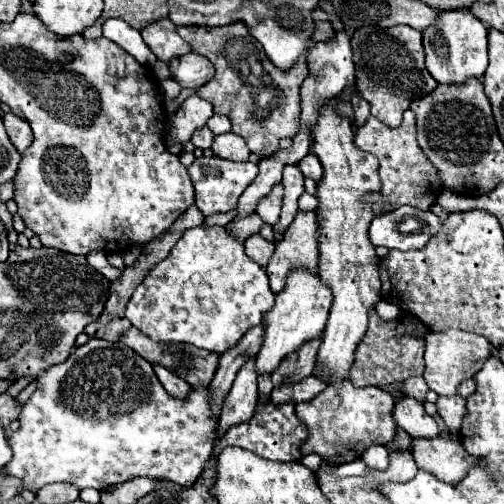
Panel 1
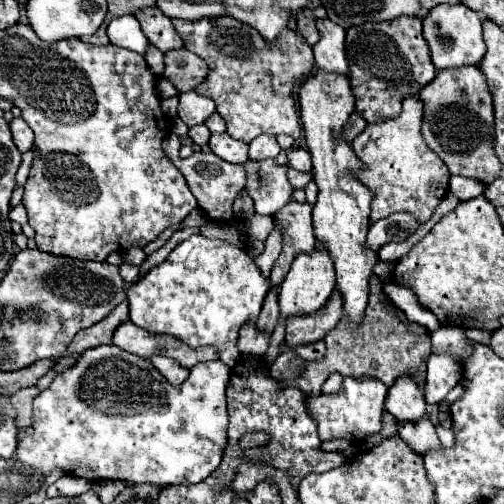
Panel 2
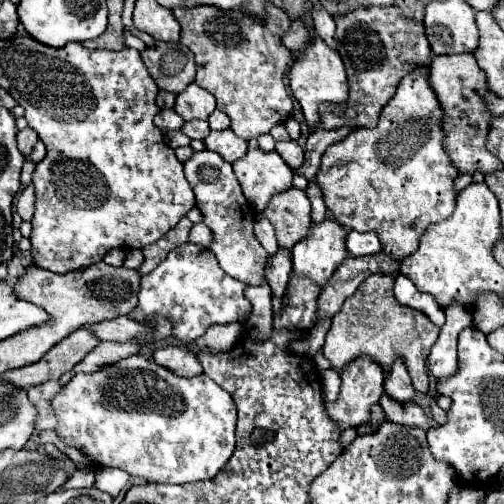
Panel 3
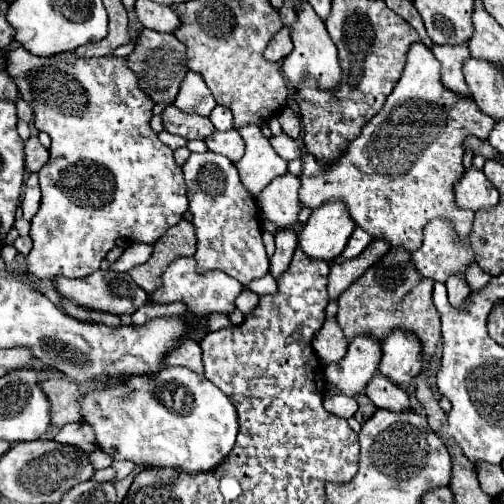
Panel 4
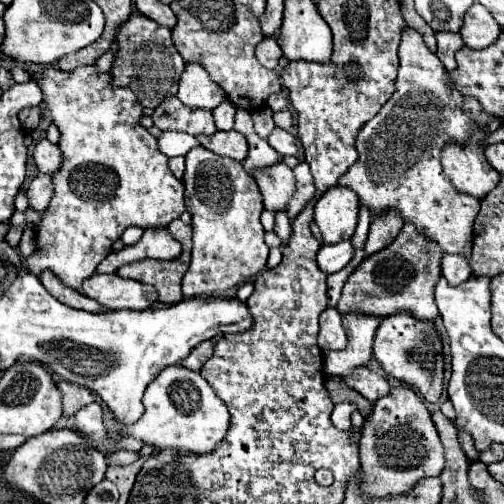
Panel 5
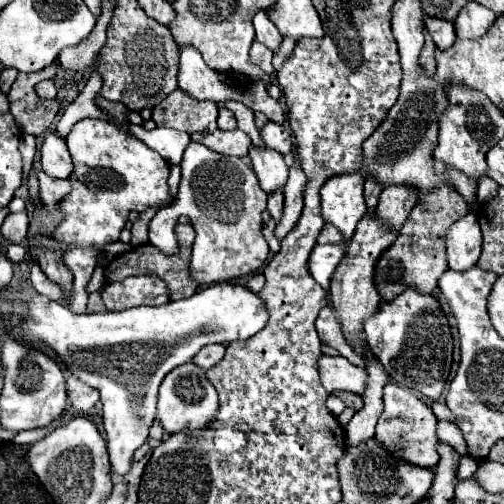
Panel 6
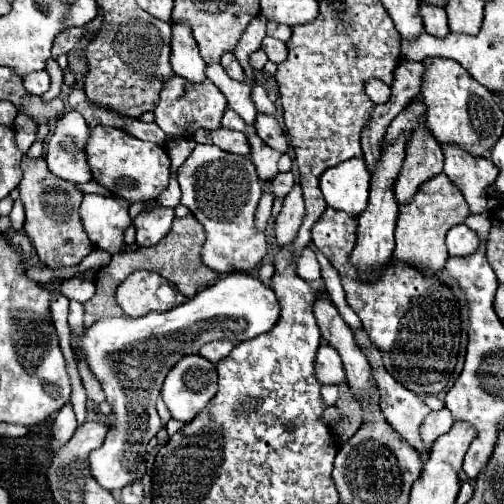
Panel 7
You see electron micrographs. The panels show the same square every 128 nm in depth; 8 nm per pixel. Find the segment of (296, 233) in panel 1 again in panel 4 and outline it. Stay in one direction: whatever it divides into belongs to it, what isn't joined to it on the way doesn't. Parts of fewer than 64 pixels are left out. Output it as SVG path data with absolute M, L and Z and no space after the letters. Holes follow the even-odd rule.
M290 172L280 176L280 180L272 180L268 188L264 188L264 194L256 198L260 216L268 222L274 222L280 228L296 228L298 226L298 214L302 210L302 204L298 200L300 190L300 178L292 176Z

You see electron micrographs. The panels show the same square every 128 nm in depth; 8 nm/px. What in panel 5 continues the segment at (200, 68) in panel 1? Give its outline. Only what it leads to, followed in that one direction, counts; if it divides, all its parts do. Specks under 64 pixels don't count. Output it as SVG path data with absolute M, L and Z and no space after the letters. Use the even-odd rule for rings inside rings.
M132 14L116 32L116 40L118 40L118 54L110 68L114 86L130 86L144 108L158 108L164 102L164 98L176 96L178 82L186 62L174 48L172 34L168 28L156 26L146 16Z

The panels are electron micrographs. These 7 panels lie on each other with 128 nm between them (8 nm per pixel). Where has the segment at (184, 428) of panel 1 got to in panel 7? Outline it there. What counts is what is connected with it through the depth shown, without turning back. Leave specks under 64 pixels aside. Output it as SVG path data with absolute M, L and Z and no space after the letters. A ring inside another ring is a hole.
M200 354L186 356L184 360L180 360L180 364L176 364L172 372L168 372L162 386L162 400L170 410L172 418L180 422L194 420L214 396L216 396L216 368L208 364L208 360L204 360Z

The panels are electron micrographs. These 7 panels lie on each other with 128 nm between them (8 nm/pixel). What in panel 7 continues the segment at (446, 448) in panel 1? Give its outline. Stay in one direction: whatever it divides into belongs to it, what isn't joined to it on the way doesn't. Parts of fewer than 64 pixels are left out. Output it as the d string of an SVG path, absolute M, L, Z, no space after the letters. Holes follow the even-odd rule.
M320 346L316 354L316 378L326 386L346 384L344 364L332 346Z

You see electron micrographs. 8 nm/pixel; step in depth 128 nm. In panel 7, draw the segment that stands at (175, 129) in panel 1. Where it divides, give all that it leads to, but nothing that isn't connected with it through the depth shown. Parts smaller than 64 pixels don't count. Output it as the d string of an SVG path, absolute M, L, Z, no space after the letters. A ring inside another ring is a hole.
M172 24L172 54L170 62L174 74L188 80L190 84L206 82L206 62L202 60L196 40L192 40L192 32L188 24Z

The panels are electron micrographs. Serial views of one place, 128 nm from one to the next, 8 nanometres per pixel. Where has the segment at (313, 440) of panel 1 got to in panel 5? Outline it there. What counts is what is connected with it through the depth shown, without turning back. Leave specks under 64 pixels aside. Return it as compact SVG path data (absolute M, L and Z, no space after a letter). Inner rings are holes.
M344 316L342 324L346 328L348 346L340 352L328 352L324 356L324 368L328 376L348 376L352 370L370 362L380 320L374 316Z

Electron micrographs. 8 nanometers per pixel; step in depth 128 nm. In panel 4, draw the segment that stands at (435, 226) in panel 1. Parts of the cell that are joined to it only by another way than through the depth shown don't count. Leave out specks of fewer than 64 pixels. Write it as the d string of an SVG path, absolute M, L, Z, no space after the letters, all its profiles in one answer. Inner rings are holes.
M356 228L354 230L354 234L350 236L350 240L348 240L348 244L346 244L346 250L344 250L344 256L340 258L340 260L336 260L336 262L342 262L342 260L350 260L350 258L356 258L358 254L362 254L368 246L370 246L370 242L372 242L374 238L368 234L368 232L364 232L362 228Z

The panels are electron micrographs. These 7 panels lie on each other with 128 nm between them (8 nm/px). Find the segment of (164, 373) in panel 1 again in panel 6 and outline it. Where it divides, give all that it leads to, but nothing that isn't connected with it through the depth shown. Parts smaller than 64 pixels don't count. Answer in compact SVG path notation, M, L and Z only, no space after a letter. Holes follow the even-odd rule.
M208 344L208 346L204 346L204 348L192 358L192 362L194 362L196 366L208 370L208 368L212 368L216 362L222 360L224 352L226 352L226 348L224 348L222 344Z

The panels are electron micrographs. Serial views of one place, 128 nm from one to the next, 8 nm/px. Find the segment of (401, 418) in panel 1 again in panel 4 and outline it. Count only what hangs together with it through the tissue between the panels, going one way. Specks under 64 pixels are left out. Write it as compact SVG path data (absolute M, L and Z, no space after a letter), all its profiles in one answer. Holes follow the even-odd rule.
M394 332L382 344L380 374L396 386L412 380L420 370L420 344L408 332Z

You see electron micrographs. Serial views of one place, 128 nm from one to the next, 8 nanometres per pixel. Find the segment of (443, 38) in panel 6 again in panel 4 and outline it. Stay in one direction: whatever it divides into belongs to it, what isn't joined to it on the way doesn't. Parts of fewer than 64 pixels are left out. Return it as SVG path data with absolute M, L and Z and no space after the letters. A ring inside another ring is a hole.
M466 44L460 46L432 46L430 48L436 60L442 64L442 86L450 92L456 92L460 96L470 98L470 90L464 80L462 66L470 58L470 50Z

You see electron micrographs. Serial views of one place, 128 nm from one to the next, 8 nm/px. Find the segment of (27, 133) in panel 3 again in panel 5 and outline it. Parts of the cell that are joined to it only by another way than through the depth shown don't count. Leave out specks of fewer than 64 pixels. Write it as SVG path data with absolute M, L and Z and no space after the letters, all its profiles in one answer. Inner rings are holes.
M40 140L34 148L34 162L38 166L40 172L50 174L56 172L56 168L60 168L60 150L56 144L50 144L48 140Z

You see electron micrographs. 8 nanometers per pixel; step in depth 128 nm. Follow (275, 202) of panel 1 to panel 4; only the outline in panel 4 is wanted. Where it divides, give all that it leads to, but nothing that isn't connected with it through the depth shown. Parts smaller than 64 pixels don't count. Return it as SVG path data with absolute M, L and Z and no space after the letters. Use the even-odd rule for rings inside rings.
M248 124L238 130L246 142L246 154L236 162L242 184L252 196L258 196L274 178L288 172L286 162L274 152L272 144L262 136L260 128Z

